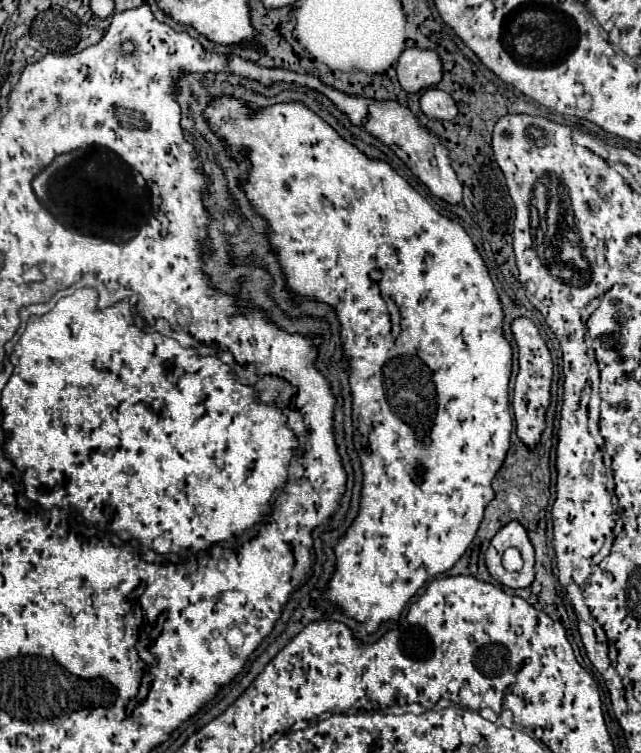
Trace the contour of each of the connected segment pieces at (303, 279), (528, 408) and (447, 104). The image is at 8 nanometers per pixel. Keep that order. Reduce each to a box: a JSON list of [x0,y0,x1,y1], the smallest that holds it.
[[205,97,513,633],[511,317,553,447],[419,87,459,121]]

